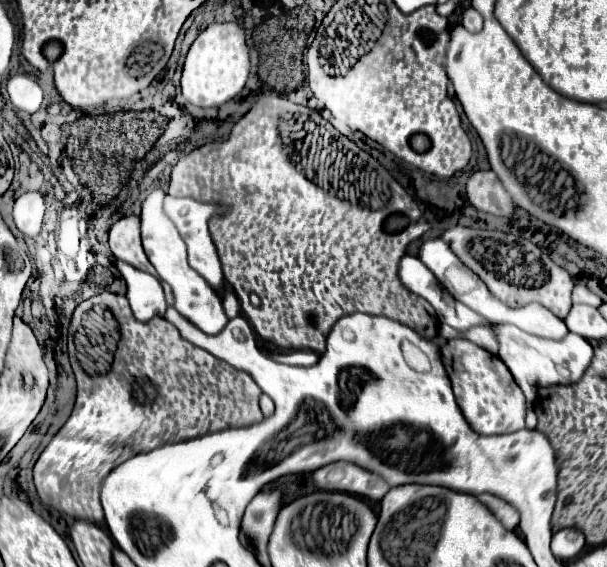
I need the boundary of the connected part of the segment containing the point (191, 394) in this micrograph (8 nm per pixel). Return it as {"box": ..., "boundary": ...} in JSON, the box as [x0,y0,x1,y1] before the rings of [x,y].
{"box":[33,292,263,524],"boundary":[[[103,292],[99,298],[109,306],[109,310],[113,310],[121,326],[121,342],[117,344],[113,366],[105,376],[93,378],[87,376],[81,370],[81,366],[77,366],[77,362],[73,362],[73,372],[77,378],[77,400],[73,412],[63,424],[63,428],[51,438],[51,442],[33,466],[33,484],[39,500],[45,506],[51,506],[77,520],[89,520],[93,524],[103,522],[99,486],[103,478],[121,462],[133,458],[135,454],[159,448],[163,444],[183,442],[227,428],[253,426],[263,420],[259,410],[261,388],[253,382],[253,378],[247,372],[239,372],[227,362],[217,360],[209,352],[183,340],[179,330],[171,326],[165,318],[151,318],[149,322],[139,322],[131,314],[125,296]]]}

